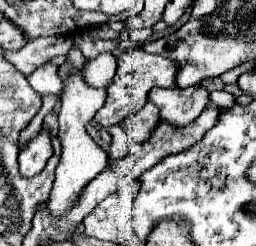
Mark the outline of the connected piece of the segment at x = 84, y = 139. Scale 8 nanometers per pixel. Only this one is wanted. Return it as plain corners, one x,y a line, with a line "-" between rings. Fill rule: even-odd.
81,71
73,73
65,83
61,97
61,111
59,111
59,133
57,133
63,149
61,149
61,161
55,171
53,191
47,203
49,213
53,213
55,217
67,215
73,209
73,205
77,205
77,199
89,185
89,181
93,181
107,167
107,153
91,139
91,135
85,129
87,123
95,117
95,113
103,107
105,95
107,95
105,89
87,87
81,79

